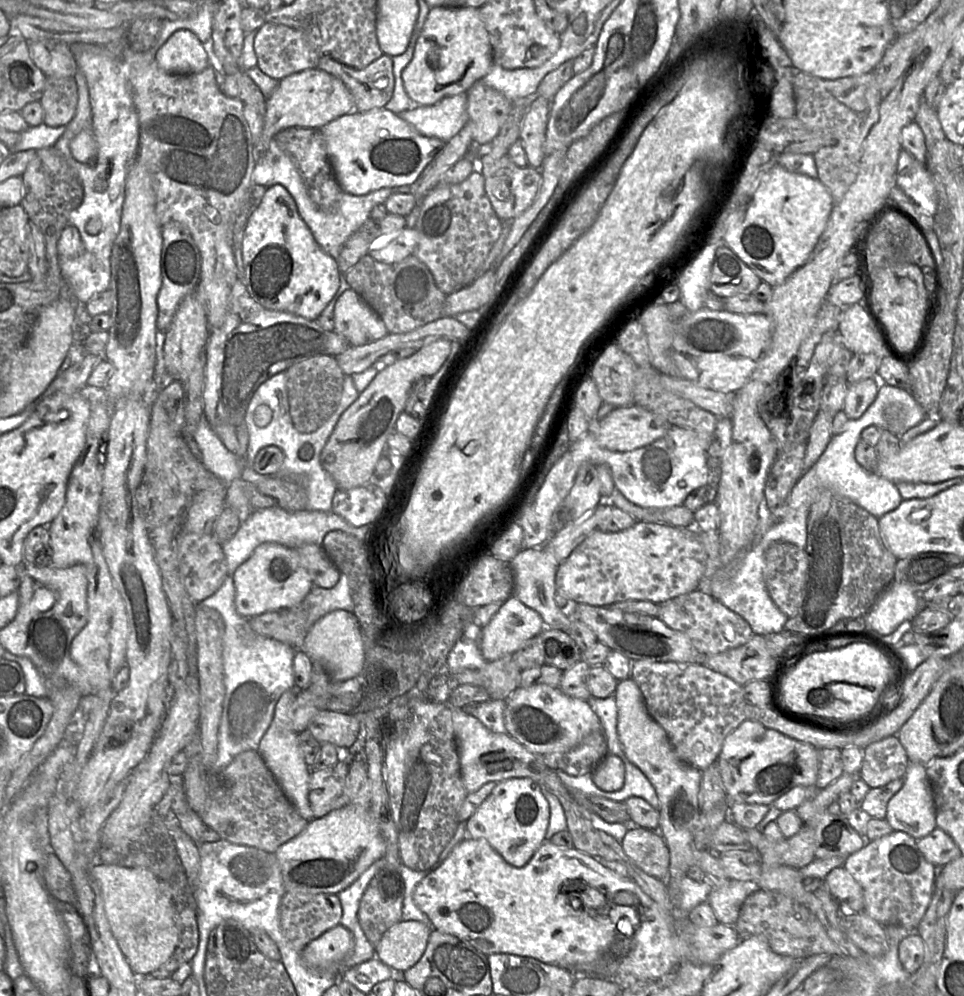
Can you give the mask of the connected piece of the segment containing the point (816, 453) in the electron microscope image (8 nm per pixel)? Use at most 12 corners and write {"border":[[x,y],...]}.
{"border":[[819,409],[811,427],[803,474],[832,437],[832,414]]}

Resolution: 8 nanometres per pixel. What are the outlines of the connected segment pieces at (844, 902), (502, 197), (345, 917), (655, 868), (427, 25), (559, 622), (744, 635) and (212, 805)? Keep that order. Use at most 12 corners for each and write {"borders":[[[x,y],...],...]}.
{"borders":[[[844,866],[824,883],[844,911],[863,911],[863,890]],[[484,149],[477,162],[496,216],[511,222],[531,206],[539,169]],[[379,860],[337,894],[341,924],[356,941],[361,898],[378,870]],[[634,827],[621,843],[647,874],[667,882],[670,852],[659,831]],[[432,7],[402,72],[412,106],[488,74],[479,8]],[[541,549],[510,562],[514,597],[544,626],[567,632],[555,604],[557,563]],[[698,589],[656,605],[658,619],[702,654],[754,635],[740,615]],[[258,751],[207,770],[198,815],[274,853],[308,823]]]}

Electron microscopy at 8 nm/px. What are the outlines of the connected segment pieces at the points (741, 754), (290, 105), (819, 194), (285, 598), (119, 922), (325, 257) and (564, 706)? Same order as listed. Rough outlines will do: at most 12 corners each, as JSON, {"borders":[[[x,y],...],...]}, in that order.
{"borders":[[[746,719],[716,764],[730,801],[816,786],[819,749]],[[318,68],[279,80],[266,99],[256,161],[281,130],[321,129],[354,108]],[[777,165],[724,242],[774,288],[810,257],[833,207]],[[260,544],[232,574],[237,612],[299,606],[297,548]],[[94,863],[112,935],[136,976],[179,940],[168,887],[144,867]],[[268,187],[244,229],[244,284],[266,309],[316,320],[336,259],[294,198]],[[545,684],[505,699],[506,734],[539,755],[601,730],[587,701]]]}

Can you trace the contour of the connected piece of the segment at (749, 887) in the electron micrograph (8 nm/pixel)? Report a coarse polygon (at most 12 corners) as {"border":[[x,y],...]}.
{"border":[[752,881],[714,886],[708,897],[719,923],[735,926]]}

